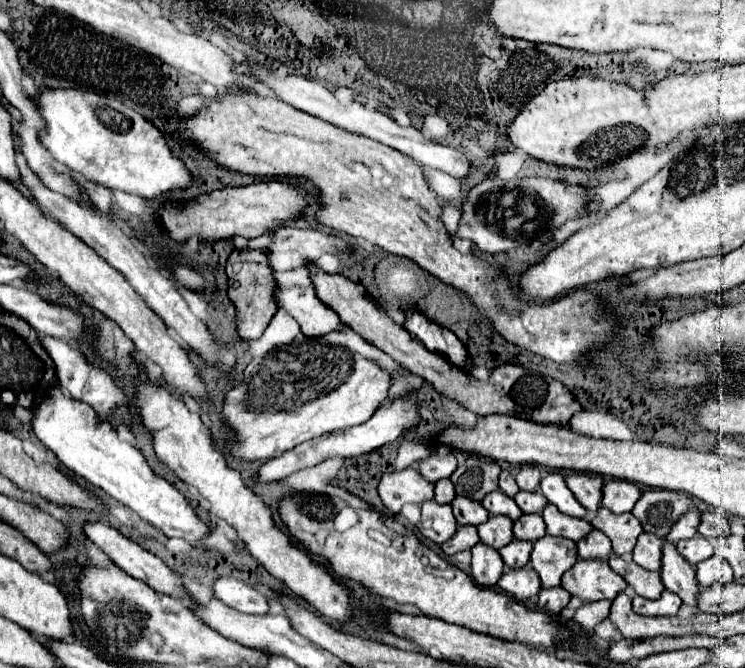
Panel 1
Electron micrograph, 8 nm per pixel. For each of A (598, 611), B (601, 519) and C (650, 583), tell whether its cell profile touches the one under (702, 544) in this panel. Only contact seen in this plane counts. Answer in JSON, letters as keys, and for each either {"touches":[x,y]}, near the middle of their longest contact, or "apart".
{"A":"apart","B":"apart","C":"apart"}

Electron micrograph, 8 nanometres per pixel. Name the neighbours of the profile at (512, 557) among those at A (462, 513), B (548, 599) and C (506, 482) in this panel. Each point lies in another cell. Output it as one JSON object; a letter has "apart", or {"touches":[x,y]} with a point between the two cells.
{"A":"apart","B":"apart","C":"apart"}

